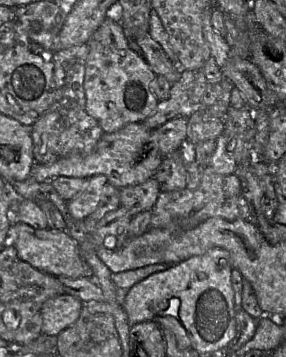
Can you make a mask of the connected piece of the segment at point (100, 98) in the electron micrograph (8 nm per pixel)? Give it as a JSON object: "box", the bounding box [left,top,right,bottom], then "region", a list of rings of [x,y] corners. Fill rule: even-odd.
{"box":[83,17,158,133],"region":[[[106,17],[88,41],[89,53],[86,59],[83,88],[85,109],[94,118],[103,133],[113,133],[129,123],[142,123],[155,109],[158,99],[151,91],[151,82],[156,74],[141,54],[129,46],[128,38],[119,21]]]}

